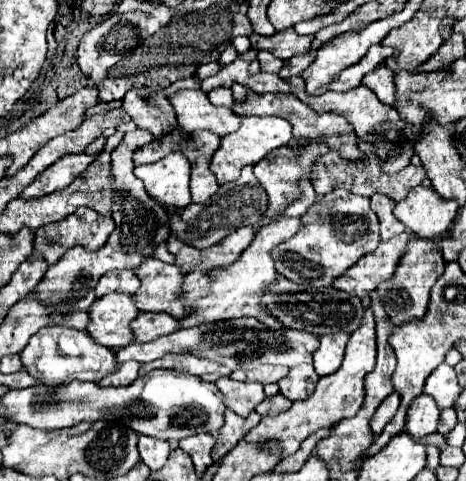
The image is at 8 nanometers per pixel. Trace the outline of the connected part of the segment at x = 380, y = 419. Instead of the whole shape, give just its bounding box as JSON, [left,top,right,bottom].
[371,393,399,435]

